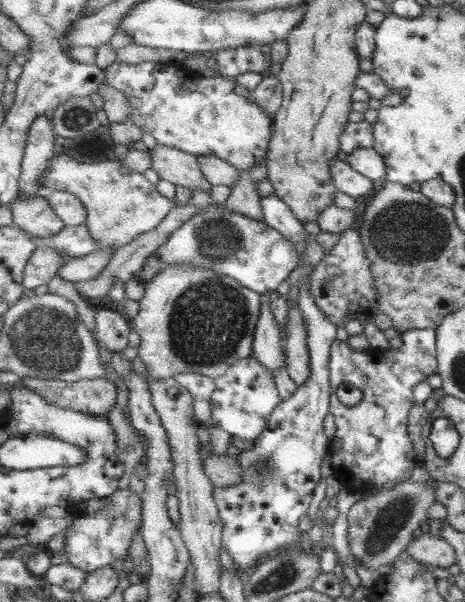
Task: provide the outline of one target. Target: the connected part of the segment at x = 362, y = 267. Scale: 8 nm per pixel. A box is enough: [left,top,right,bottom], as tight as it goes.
[311,229,381,326]

